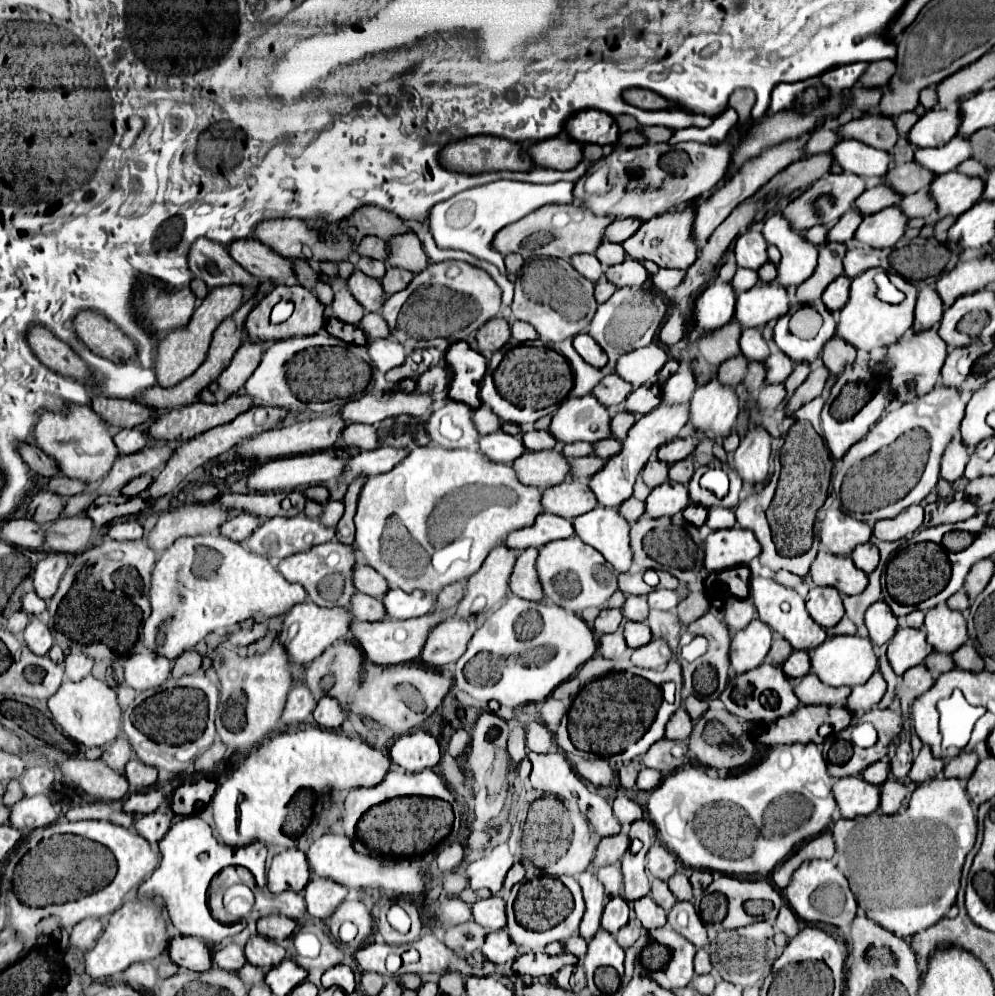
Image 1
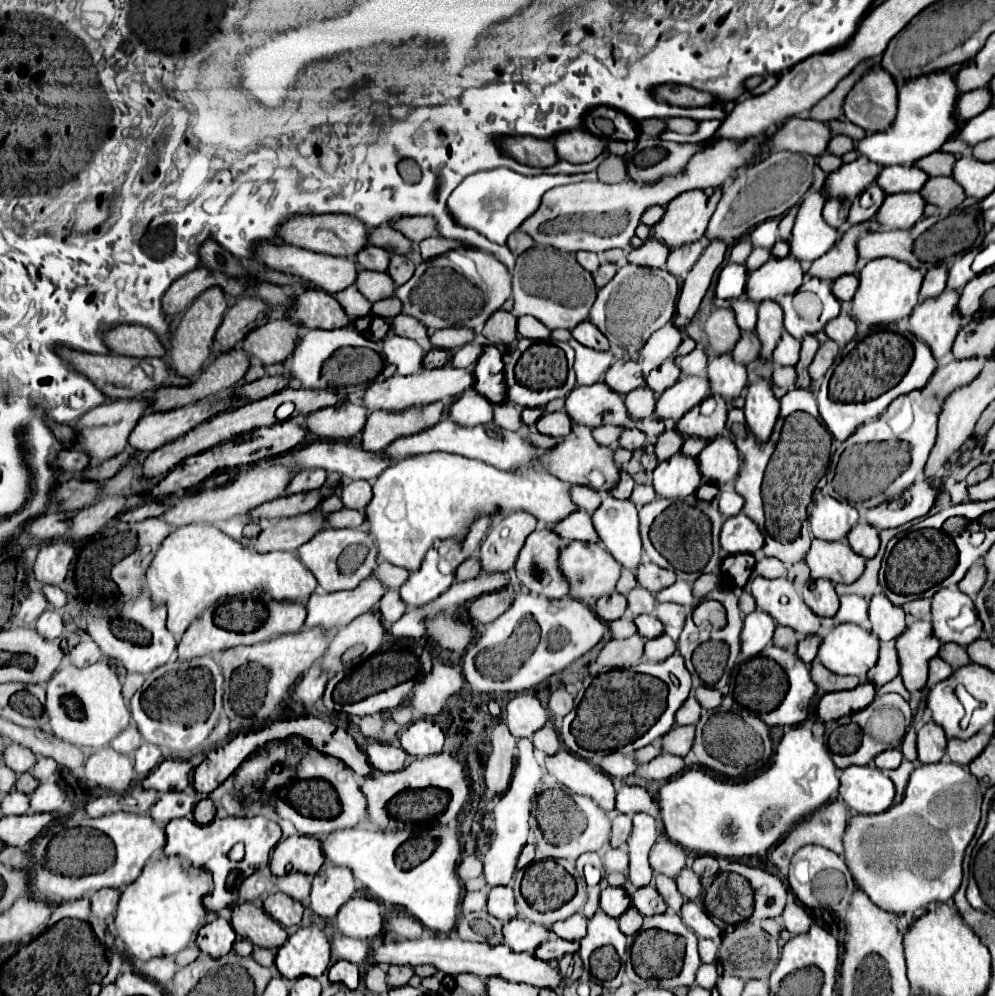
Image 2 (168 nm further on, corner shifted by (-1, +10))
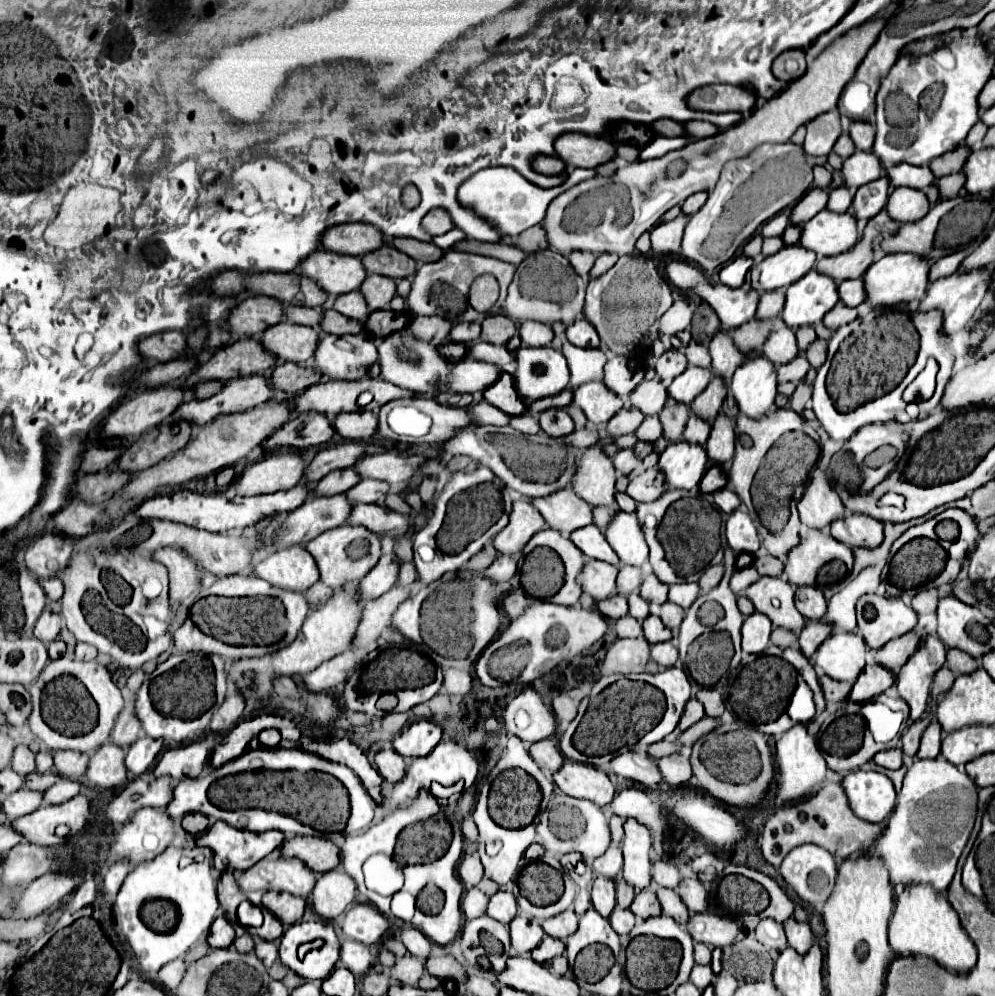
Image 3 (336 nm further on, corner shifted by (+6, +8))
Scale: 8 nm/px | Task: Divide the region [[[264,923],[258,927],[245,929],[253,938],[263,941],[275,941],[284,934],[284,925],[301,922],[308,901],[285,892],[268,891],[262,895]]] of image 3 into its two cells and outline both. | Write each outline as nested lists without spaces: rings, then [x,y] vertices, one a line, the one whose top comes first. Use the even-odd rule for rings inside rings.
[[[268,891],[262,895],[262,906],[268,909],[283,926],[301,922],[308,901],[285,892]]]
[[[264,909],[264,923],[258,927],[247,928],[245,931],[255,939],[277,942],[284,934],[284,929],[279,919],[276,919],[268,909]]]

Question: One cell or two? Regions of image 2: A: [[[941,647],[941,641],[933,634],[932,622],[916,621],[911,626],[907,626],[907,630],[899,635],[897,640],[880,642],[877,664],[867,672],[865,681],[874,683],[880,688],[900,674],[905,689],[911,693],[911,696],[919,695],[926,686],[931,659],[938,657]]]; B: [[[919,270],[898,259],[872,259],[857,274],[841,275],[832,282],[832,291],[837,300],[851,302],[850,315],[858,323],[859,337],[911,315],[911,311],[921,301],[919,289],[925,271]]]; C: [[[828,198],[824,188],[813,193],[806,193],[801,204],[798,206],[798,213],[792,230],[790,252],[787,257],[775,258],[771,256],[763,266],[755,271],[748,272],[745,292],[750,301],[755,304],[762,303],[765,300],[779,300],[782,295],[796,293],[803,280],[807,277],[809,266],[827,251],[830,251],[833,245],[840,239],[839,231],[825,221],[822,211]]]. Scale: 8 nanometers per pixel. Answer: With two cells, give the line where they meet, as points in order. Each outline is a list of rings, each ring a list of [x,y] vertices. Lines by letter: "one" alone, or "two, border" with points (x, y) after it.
A: two, border (896, 640), (895, 648), (900, 665), (900, 673)
B: two, border (857, 274), (858, 286), (851, 298), (851, 302)
C: two, border (789, 255), (800, 262), (806, 273)

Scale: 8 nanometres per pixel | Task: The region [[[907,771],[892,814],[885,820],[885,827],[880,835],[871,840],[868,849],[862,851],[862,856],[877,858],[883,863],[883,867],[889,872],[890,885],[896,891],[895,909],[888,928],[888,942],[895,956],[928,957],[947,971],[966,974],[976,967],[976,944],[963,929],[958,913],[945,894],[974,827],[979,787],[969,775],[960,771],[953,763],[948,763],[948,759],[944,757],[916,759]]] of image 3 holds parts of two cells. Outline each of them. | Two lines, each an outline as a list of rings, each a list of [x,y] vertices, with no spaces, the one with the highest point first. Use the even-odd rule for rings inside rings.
[[[944,757],[916,759],[907,771],[892,814],[885,820],[885,827],[880,835],[871,840],[868,849],[862,851],[862,856],[877,858],[883,863],[883,867],[889,872],[890,885],[896,893],[910,890],[918,884],[928,884],[937,893],[946,894],[955,875],[958,859],[974,827],[979,787],[969,775],[960,771],[953,763],[948,763],[948,759]]]
[[[918,884],[910,890],[896,893],[895,909],[889,922],[888,942],[895,956],[921,956],[933,959],[947,971],[966,974],[978,959],[976,944],[963,929],[958,913],[945,894],[937,893],[928,884]]]

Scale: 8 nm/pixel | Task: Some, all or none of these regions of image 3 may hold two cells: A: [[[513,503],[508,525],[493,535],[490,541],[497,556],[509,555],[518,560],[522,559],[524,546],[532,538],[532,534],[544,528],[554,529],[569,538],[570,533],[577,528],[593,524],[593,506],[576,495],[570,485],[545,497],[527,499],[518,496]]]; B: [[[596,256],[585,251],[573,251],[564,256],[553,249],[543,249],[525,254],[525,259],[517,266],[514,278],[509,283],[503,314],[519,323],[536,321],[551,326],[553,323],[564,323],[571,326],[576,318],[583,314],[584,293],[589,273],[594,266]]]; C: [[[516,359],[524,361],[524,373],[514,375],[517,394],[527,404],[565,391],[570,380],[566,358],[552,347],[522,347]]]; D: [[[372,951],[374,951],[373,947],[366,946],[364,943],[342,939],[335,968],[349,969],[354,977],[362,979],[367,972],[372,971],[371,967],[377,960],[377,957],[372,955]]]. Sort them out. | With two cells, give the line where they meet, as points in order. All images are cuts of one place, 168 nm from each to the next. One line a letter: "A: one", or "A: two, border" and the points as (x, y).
A: two, border (528, 499), (528, 502), (539, 513), (547, 527)
B: two, border (567, 256), (573, 269), (585, 280)
C: one
D: one

